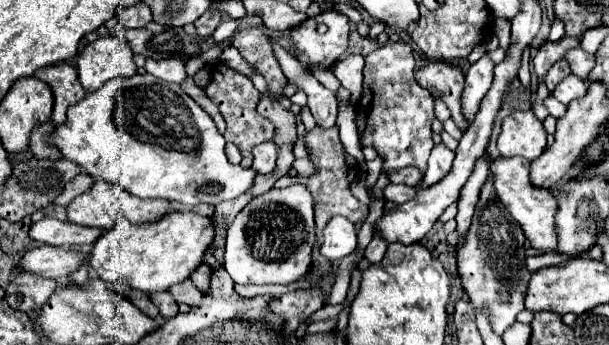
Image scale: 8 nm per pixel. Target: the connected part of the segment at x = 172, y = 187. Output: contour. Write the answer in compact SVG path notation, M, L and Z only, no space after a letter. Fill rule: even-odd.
M136 73L128 79L116 77L104 83L98 91L88 93L80 103L68 109L68 119L64 125L56 127L52 145L62 151L64 159L74 161L94 179L100 177L108 183L116 183L138 197L178 201L190 207L198 203L218 205L222 201L232 201L248 193L258 175L254 169L228 163L224 155L224 137L218 133L212 117L186 95L180 85L160 83L150 73Z

